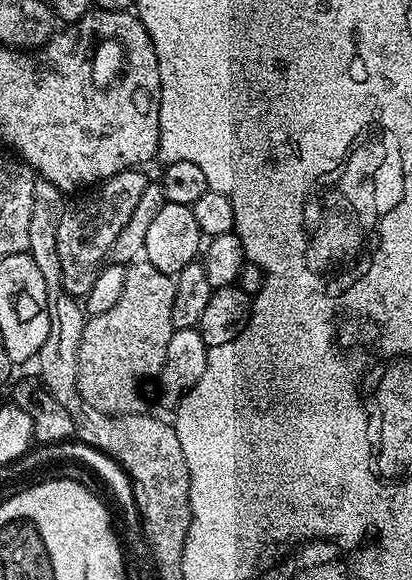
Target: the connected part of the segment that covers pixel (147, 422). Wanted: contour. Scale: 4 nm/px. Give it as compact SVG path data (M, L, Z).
M37 179L34 183L34 203L30 211L30 243L27 253L34 259L42 279L46 279L50 315L50 335L46 335L46 343L42 343L38 354L38 377L44 388L54 395L54 399L58 399L58 403L62 403L62 407L70 411L70 419L74 419L75 440L105 453L128 474L146 545L156 545L156 553L164 553L164 557L176 557L176 553L184 550L192 512L188 506L190 475L186 467L186 455L182 455L182 443L178 443L175 424L168 422L167 425L166 422L151 417L147 411L115 417L90 407L76 392L78 347L82 343L86 310L75 296L65 291L62 283L61 264L56 251L56 230L65 204L66 197L61 189L48 181Z

